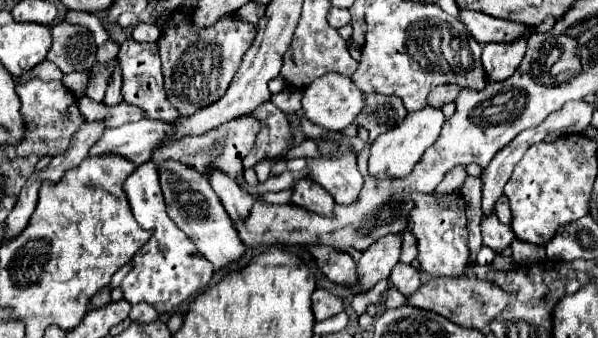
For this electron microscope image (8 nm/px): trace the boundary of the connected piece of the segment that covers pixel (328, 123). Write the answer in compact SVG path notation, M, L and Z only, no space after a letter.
M325 74L317 80L313 80L305 90L303 90L303 110L305 116L327 130L345 130L365 108L363 102L363 92L357 90L355 82L349 76L341 74Z

